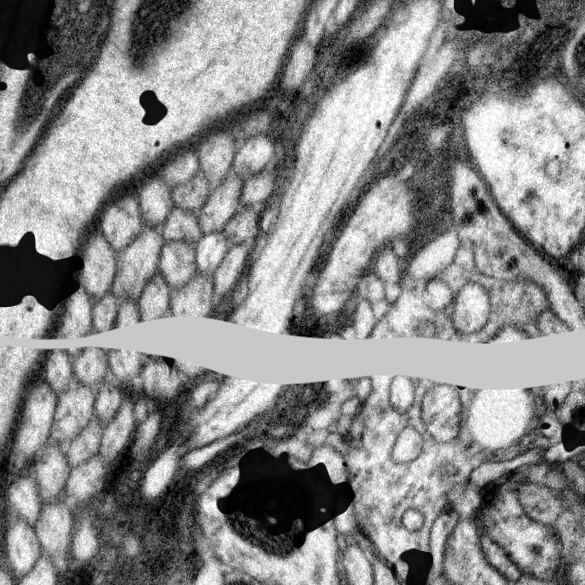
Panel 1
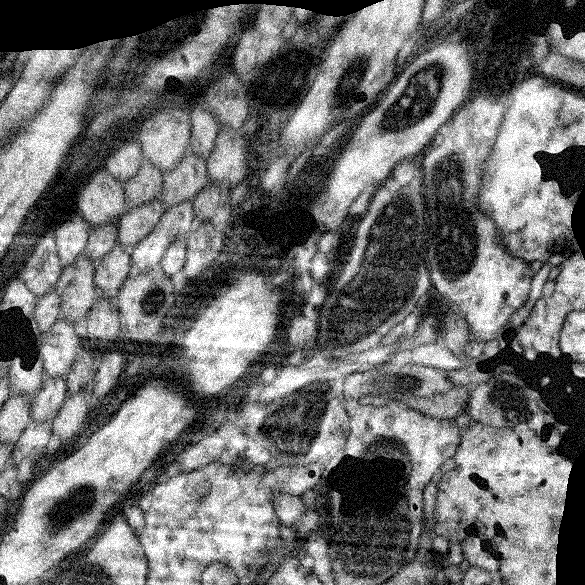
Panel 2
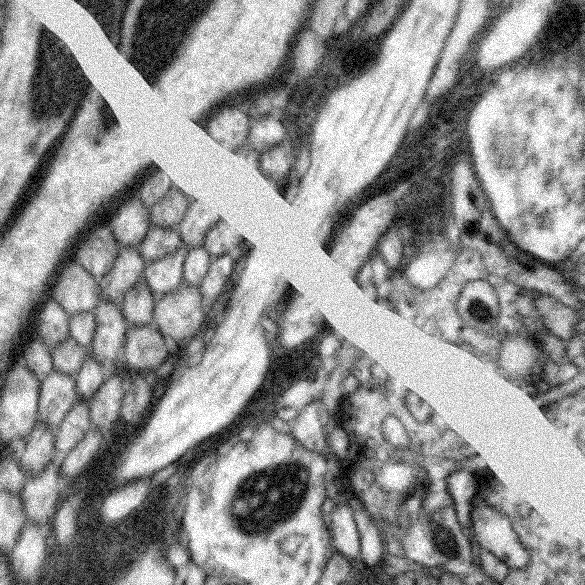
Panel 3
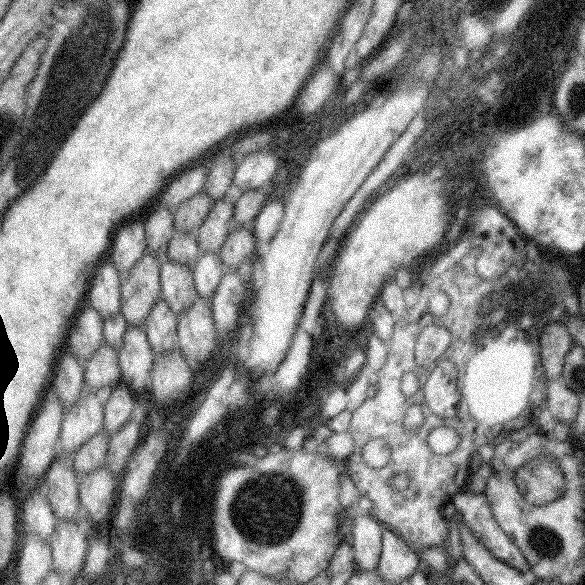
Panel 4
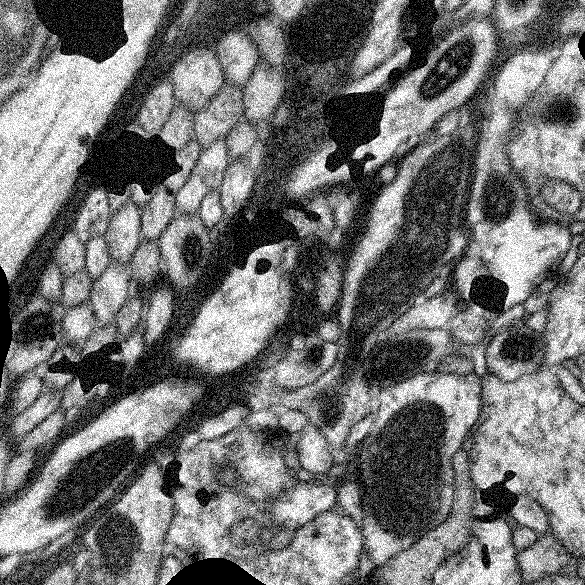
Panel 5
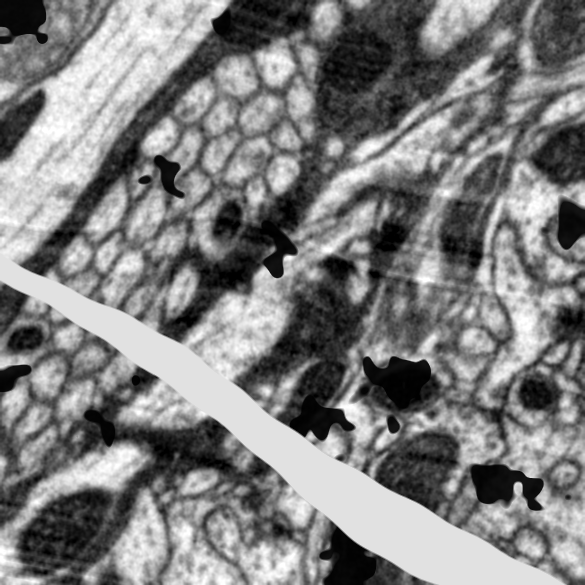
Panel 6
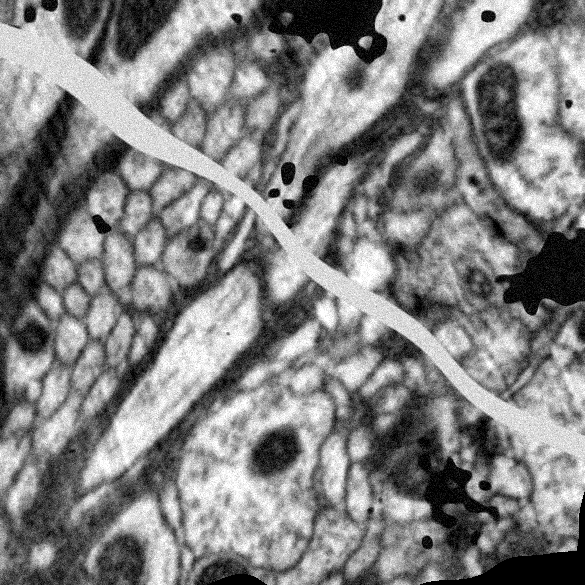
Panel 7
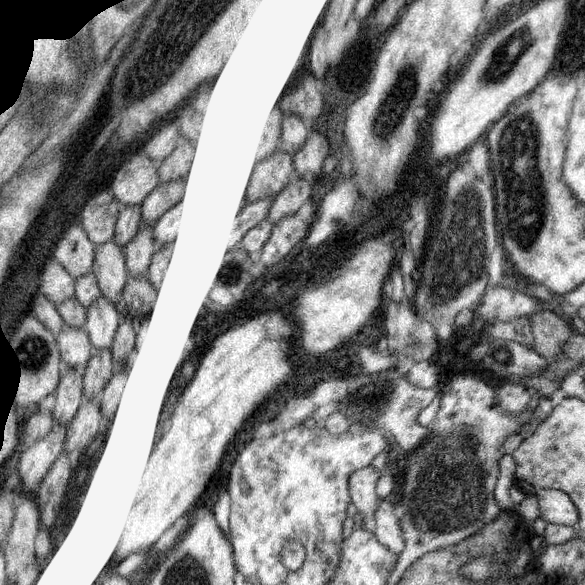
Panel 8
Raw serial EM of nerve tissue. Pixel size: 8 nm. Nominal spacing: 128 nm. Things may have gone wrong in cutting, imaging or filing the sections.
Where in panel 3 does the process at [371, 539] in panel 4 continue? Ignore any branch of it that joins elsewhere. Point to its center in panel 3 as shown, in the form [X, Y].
[347, 536]

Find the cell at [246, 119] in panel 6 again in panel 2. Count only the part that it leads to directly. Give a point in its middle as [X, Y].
[190, 177]

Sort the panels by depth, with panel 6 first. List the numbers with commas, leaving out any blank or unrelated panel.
6, 5, 2, 8, 7, 3, 1, 4

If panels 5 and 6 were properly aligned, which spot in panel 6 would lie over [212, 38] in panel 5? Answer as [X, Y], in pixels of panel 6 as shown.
[256, 59]

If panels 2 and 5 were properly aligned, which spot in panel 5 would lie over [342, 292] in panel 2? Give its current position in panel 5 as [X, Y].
[371, 263]

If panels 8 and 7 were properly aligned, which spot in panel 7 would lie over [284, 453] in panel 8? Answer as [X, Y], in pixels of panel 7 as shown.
[241, 413]

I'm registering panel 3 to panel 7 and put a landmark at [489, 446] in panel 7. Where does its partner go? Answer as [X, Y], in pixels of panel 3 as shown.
[471, 501]

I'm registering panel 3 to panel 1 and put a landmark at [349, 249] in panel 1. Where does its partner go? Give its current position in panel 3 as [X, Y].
[362, 245]

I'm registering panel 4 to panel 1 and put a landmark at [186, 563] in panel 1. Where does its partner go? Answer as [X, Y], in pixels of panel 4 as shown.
[190, 564]

